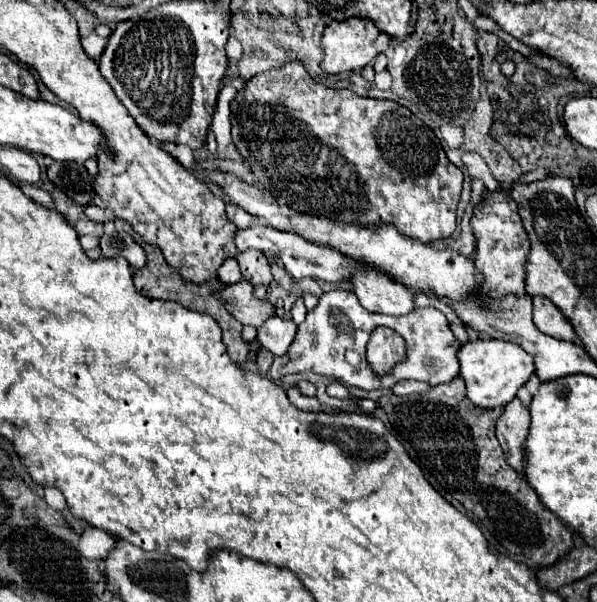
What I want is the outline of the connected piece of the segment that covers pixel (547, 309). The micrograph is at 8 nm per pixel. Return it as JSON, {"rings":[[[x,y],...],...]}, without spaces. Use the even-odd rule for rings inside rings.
{"rings":[[[534,296],[534,324],[540,332],[548,336],[568,342],[578,342],[578,336],[572,330],[568,318],[564,318],[564,314],[544,296]]]}

